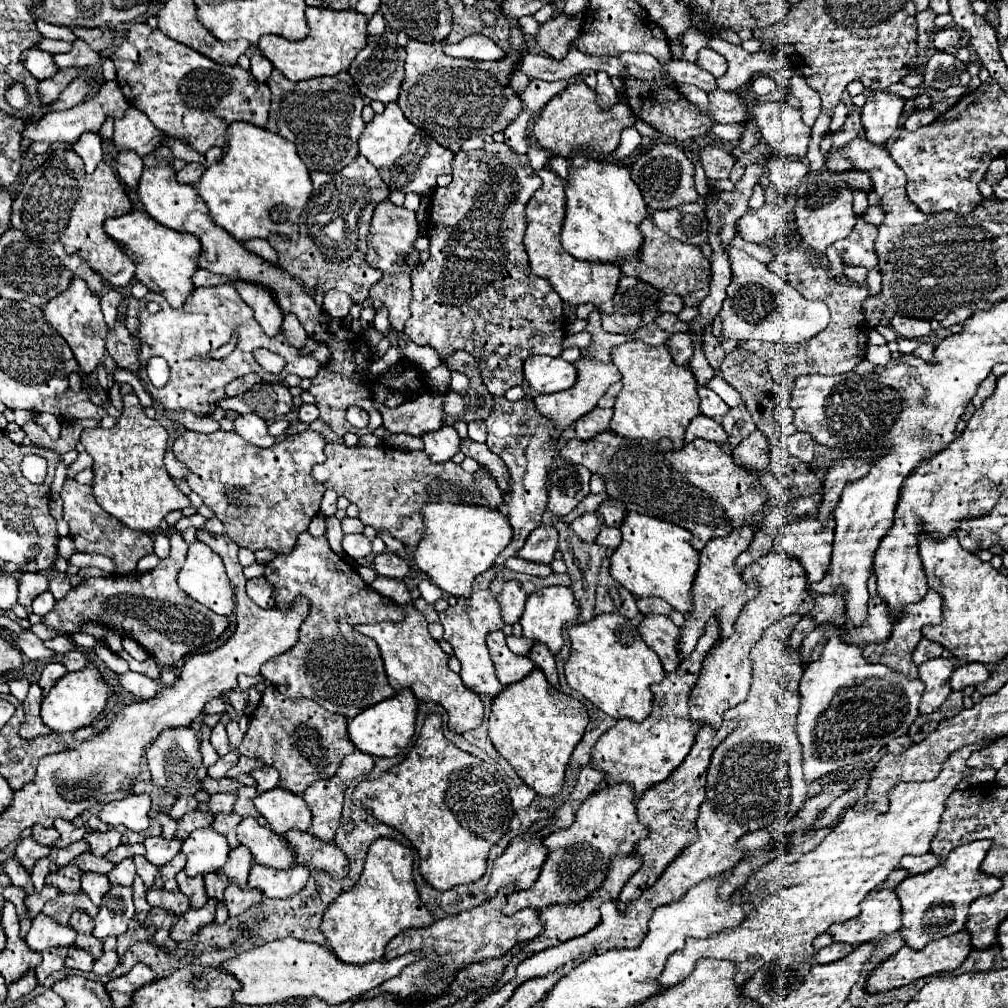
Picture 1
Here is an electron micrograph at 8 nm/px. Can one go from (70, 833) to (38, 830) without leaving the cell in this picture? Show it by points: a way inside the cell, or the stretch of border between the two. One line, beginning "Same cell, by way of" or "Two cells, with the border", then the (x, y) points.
Two cells, with the border (51, 847), (51, 844), (54, 844), (58, 840), (58, 837), (60, 836), (59, 832), (57, 832), (57, 829), (54, 827)

